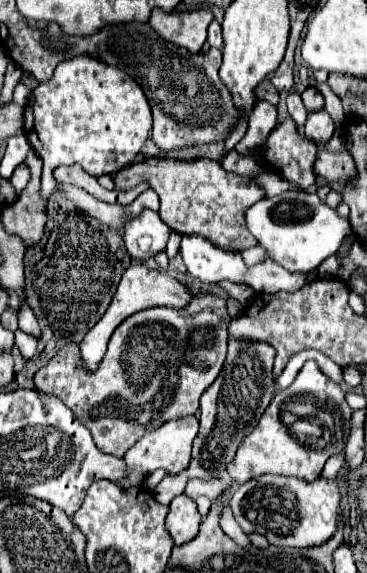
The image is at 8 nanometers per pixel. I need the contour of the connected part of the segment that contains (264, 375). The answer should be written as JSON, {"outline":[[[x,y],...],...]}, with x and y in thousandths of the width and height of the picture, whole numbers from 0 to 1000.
{"outline":[[[638,593],[621,597],[621,625],[610,632],[610,642],[589,667],[550,688],[545,695],[545,754],[529,764],[523,799],[512,817],[480,831],[452,831],[420,855],[420,866],[431,876],[458,880],[474,866],[485,866],[507,841],[518,834],[545,838],[578,838],[583,834],[583,806],[545,803],[550,792],[567,799],[567,792],[583,789],[583,775],[654,775],[698,743],[714,719],[730,712],[741,691],[747,691],[747,663],[741,663],[741,635],[747,635],[747,611],[741,604],[719,597],[670,597],[670,593]]]}

